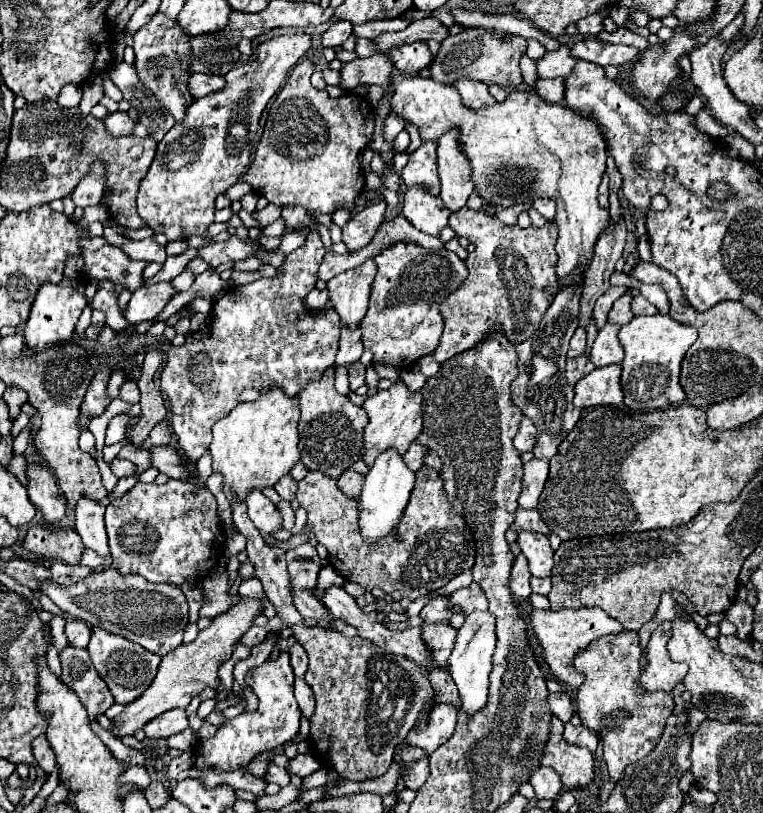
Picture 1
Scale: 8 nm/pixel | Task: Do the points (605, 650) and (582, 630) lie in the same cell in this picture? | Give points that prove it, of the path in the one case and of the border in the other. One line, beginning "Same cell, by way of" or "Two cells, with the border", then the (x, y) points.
Two cells, with the border (574, 660), (583, 650), (588, 649), (590, 645), (600, 641), (601, 638), (608, 637), (608, 635), (620, 636), (621, 632), (624, 631)

